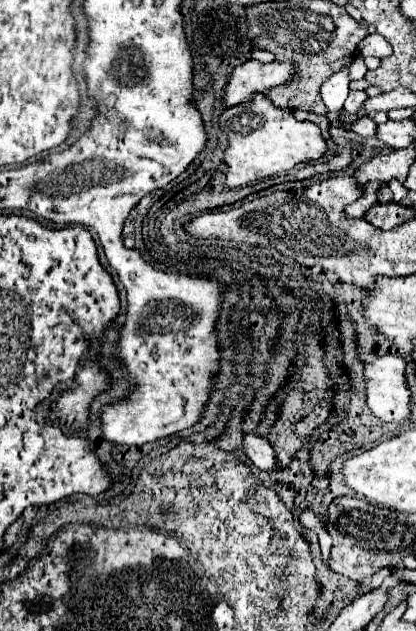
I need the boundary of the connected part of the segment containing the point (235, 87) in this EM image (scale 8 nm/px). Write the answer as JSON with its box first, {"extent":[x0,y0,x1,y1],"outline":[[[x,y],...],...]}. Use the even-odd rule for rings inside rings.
{"extent":[222,59,294,107],"outline":[[[248,59],[232,69],[230,79],[224,87],[222,103],[224,107],[232,107],[242,101],[250,101],[254,93],[262,93],[270,87],[288,83],[288,79],[292,79],[292,73],[294,73],[292,63],[278,63],[278,61],[260,63]]]}

